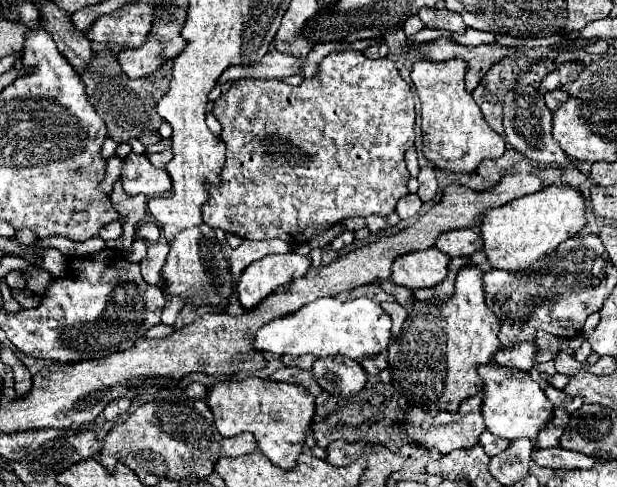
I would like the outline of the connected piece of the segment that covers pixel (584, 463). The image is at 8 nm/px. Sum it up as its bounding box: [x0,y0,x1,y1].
[533,447,599,469]

